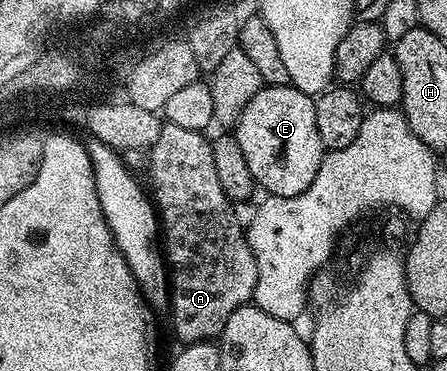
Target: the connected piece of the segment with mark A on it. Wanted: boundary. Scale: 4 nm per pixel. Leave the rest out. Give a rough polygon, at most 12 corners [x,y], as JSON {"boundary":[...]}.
{"boundary":[[165,123],[147,151],[173,331],[216,340],[255,257],[212,142]]}

